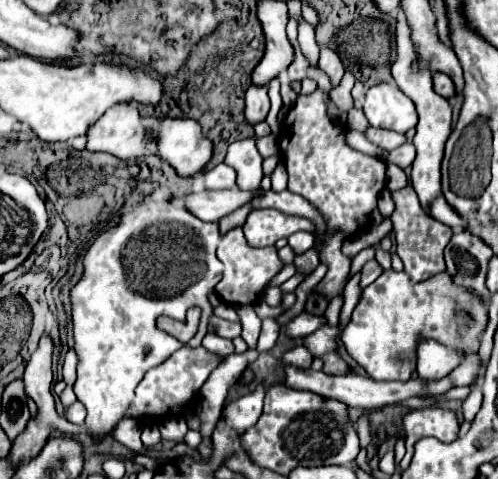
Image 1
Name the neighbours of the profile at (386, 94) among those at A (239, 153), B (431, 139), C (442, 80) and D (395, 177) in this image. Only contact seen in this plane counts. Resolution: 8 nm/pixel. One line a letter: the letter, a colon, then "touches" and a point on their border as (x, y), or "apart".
A: apart
B: touches (411, 100)
C: apart
D: apart

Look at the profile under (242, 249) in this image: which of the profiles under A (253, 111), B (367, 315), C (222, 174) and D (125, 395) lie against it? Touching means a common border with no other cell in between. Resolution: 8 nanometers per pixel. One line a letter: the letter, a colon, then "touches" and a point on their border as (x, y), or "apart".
A: apart
B: apart
C: apart
D: touches (220, 261)

